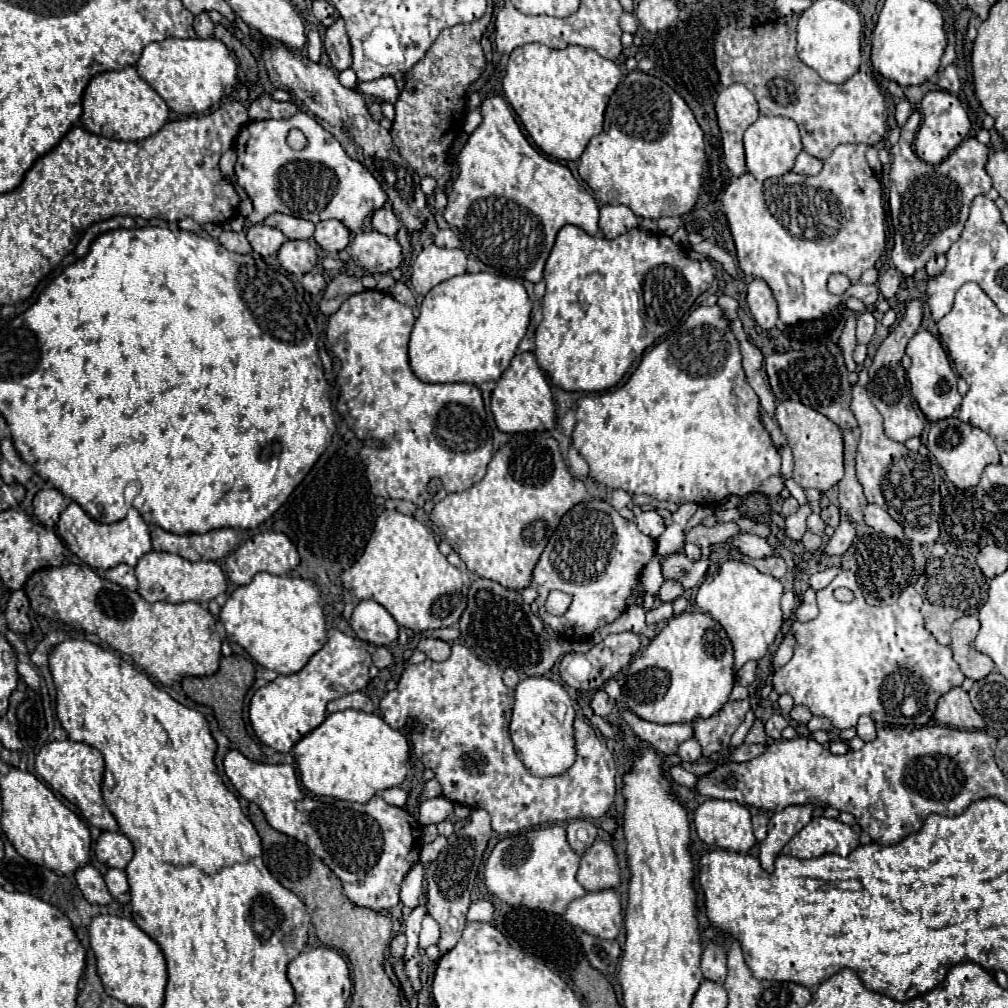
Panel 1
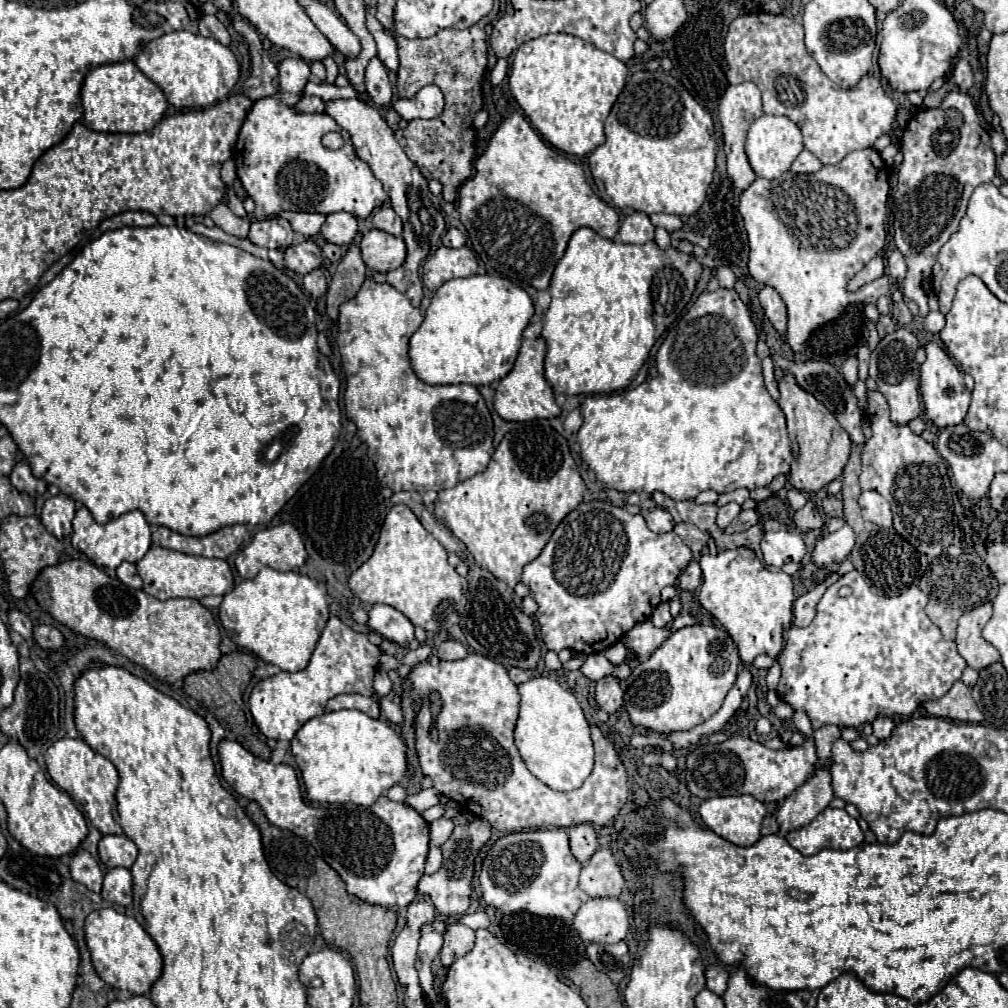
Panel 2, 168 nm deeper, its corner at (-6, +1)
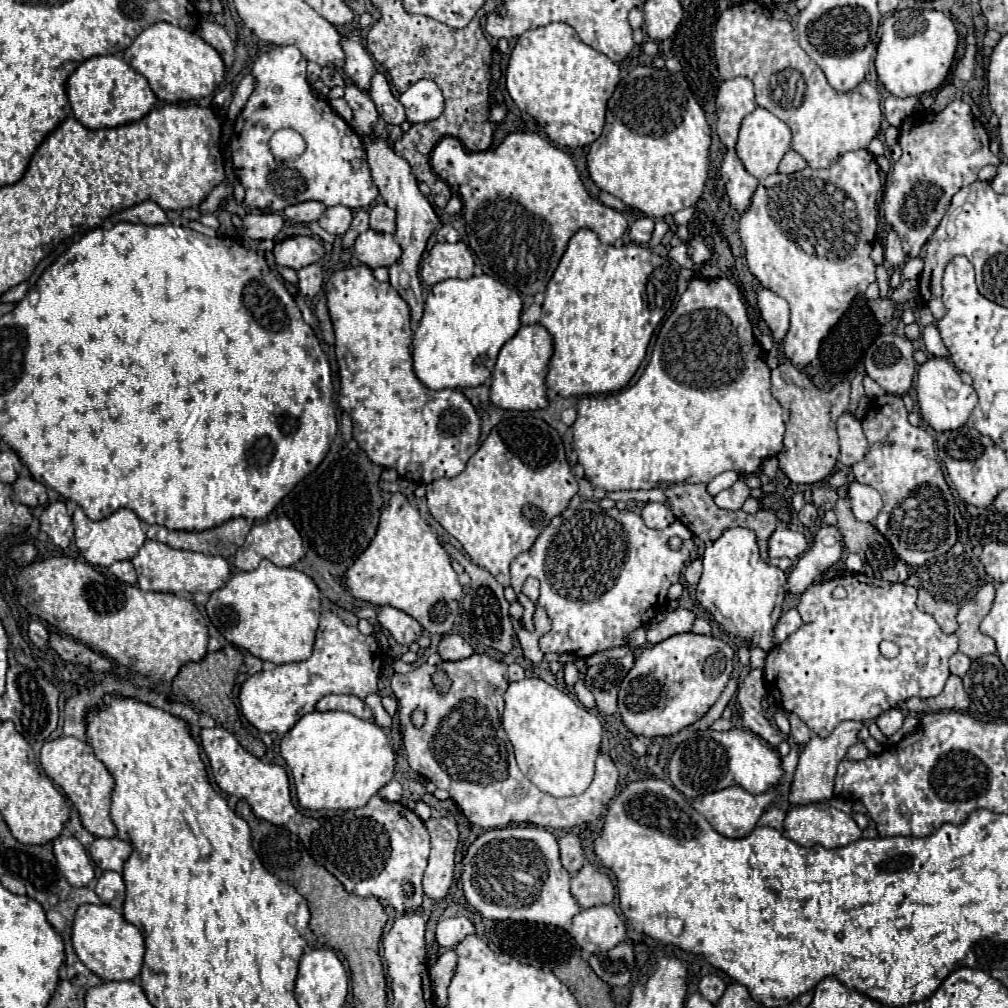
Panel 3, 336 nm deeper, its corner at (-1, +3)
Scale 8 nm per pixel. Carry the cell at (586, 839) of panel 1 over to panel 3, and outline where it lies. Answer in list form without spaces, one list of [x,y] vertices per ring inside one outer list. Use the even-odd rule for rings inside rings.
[[[570,832],[560,838],[560,860],[570,876],[574,876],[584,866],[584,852],[576,834]]]

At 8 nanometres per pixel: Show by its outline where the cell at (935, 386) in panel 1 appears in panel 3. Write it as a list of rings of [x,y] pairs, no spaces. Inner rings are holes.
[[[930,358],[920,366],[916,380],[916,396],[924,422],[928,422],[936,432],[958,430],[960,426],[964,426],[978,402],[976,390],[960,380],[956,368],[946,358]]]

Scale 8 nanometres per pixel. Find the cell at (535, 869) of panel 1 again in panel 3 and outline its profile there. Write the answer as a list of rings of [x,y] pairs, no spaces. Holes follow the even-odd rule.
[[[506,826],[480,834],[468,846],[468,852],[462,858],[460,880],[466,902],[486,920],[532,922],[570,930],[572,918],[582,910],[570,894],[570,874],[560,864],[560,850],[556,836],[540,826]]]

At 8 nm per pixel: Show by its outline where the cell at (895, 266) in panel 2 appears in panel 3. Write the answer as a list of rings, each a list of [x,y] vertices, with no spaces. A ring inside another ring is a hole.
[[[894,230],[888,232],[888,238],[886,238],[886,246],[884,246],[884,258],[888,264],[892,266],[900,266],[904,264],[906,260],[906,254],[902,252],[902,244],[900,244],[900,238]]]

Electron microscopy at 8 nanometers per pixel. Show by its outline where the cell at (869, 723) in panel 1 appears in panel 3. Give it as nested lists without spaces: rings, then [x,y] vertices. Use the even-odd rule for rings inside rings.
[[[892,708],[892,710],[884,712],[882,716],[878,716],[878,718],[876,718],[876,724],[878,724],[878,728],[880,728],[886,736],[892,736],[896,730],[902,728],[902,724],[904,724],[904,714],[902,714],[898,708]]]

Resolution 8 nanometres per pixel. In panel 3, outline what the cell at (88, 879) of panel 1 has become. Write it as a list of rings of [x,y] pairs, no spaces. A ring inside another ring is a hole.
[[[60,834],[54,842],[54,856],[60,872],[72,886],[88,886],[94,878],[94,868],[84,846],[72,834]]]

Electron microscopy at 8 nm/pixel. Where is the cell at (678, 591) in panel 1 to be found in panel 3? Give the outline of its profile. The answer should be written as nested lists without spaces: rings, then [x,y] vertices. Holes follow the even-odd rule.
[[[692,560],[686,568],[684,568],[684,578],[688,584],[698,584],[700,580],[700,574],[702,574],[702,560]]]

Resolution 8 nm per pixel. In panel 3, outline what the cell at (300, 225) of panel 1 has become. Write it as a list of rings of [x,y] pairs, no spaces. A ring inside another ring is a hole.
[[[308,200],[308,202],[300,202],[300,204],[294,204],[294,206],[288,206],[284,210],[284,214],[296,224],[308,224],[308,222],[318,220],[324,210],[326,210],[326,206],[322,202]]]

